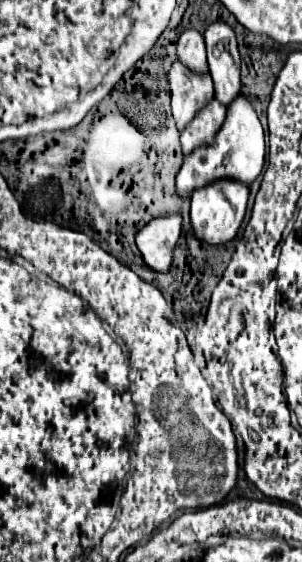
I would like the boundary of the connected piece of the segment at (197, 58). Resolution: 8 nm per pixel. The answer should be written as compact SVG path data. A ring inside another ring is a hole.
M184 30L178 38L178 58L194 72L206 70L206 44L198 30Z

